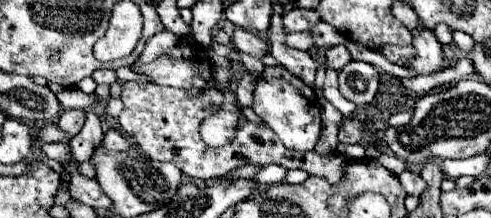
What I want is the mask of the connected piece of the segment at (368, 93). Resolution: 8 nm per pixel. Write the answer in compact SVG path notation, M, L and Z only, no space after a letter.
M351 61L339 71L341 95L357 105L371 103L377 89L379 89L379 73L369 63Z

